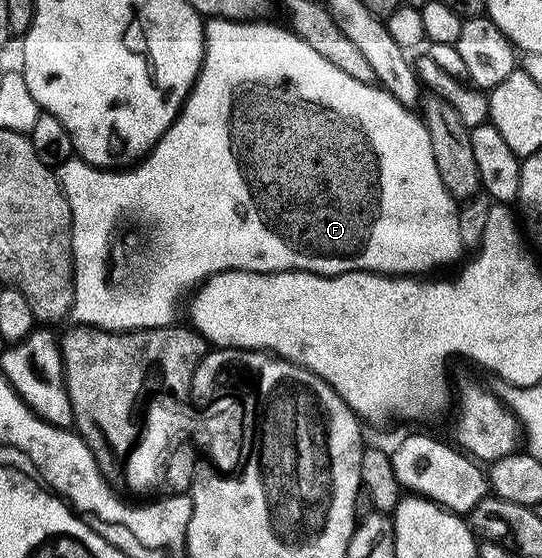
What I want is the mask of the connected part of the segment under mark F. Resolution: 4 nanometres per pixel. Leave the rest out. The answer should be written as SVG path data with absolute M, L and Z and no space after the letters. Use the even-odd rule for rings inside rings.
M212 20L207 25L207 54L203 60L203 70L199 72L199 78L191 90L191 97L171 130L159 140L159 144L142 163L122 171L104 171L88 165L82 159L72 159L58 170L59 181L75 216L72 245L79 245L79 253L83 253L83 257L79 257L83 265L76 265L75 269L83 269L83 273L99 273L99 277L87 277L87 281L83 281L83 313L95 313L95 317L103 317L103 305L107 305L107 317L119 317L119 309L123 309L123 317L147 317L152 323L167 323L172 317L167 313L159 313L159 309L177 309L177 299L181 293L190 294L198 290L207 278L215 277L218 273L315 273L318 277L382 273L384 277L419 279L434 274L431 273L434 269L443 269L453 264L459 256L464 256L460 206L441 181L426 124L422 120L418 121L416 114L406 109L386 89L378 84L357 83L357 79L333 67L329 59L321 59L313 47L309 47L294 33L267 24ZM131 217L139 217L139 225L155 225L155 241L159 241L159 245L151 245L151 249L147 249L147 245L139 245L139 257L131 257ZM112 267L115 268L115 289L111 289L109 280Z

